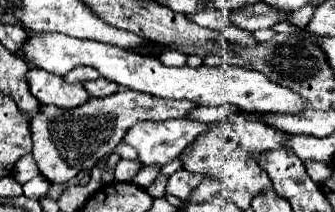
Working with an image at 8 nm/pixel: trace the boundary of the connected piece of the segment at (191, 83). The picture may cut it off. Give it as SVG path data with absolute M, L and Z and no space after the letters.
M31 34L23 44L23 60L51 72L57 76L65 76L71 68L79 64L93 66L99 70L99 74L111 82L117 82L121 86L127 86L137 92L145 92L159 98L171 98L171 100L195 100L201 106L223 106L223 104L235 104L239 110L247 112L301 112L303 100L295 96L289 88L283 88L279 84L271 84L263 74L239 66L183 66L183 68L167 68L159 64L153 56L141 56L111 44L99 44L95 40L79 40L63 34Z

